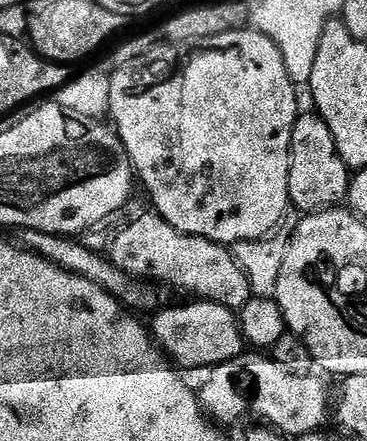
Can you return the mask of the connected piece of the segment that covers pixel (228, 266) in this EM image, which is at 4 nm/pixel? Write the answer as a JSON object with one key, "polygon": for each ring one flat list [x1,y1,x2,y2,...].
{"polygon":[[155,213,138,216,129,227,117,233,110,260,119,271,134,279,151,281,161,288,173,287,176,291,185,291,188,294,185,296,217,303,237,313,254,297,250,281,225,244,178,233,178,229]]}

